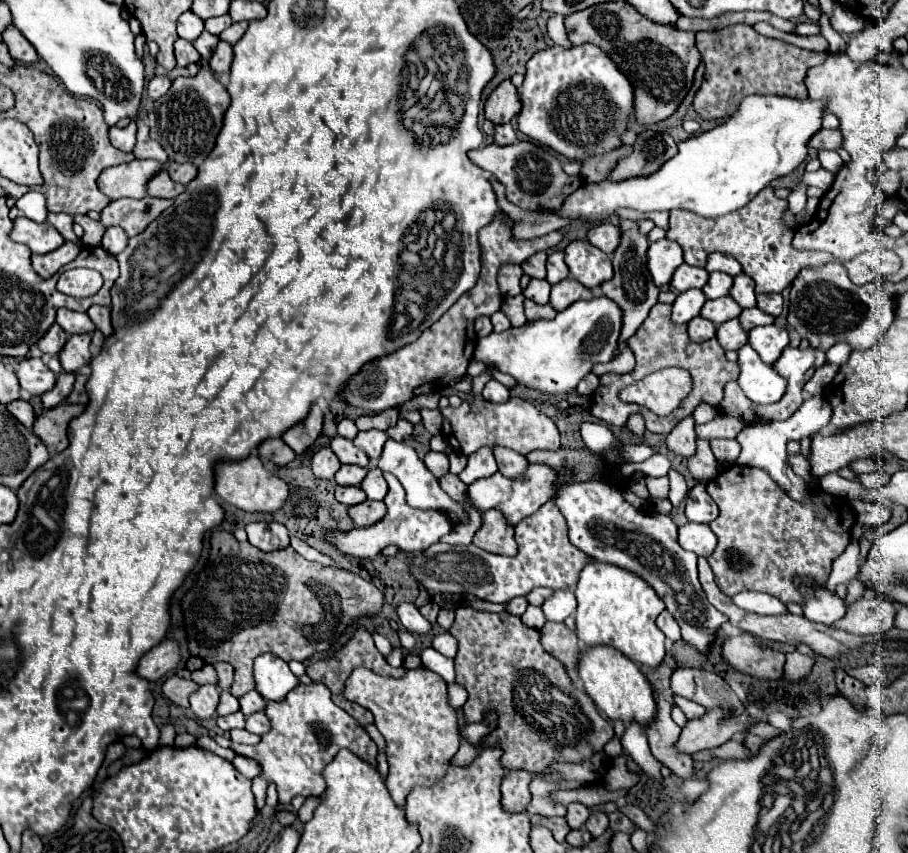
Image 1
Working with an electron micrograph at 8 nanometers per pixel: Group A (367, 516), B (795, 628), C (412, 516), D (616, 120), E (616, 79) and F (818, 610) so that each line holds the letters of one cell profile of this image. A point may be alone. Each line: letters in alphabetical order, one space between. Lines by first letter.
A
B
C
D E
F

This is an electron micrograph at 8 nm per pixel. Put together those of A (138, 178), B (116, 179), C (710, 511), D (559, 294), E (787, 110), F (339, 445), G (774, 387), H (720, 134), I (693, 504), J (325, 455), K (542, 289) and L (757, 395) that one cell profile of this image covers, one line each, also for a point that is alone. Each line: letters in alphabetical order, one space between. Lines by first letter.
A B
C I
D
E H
F
G L
J
K

